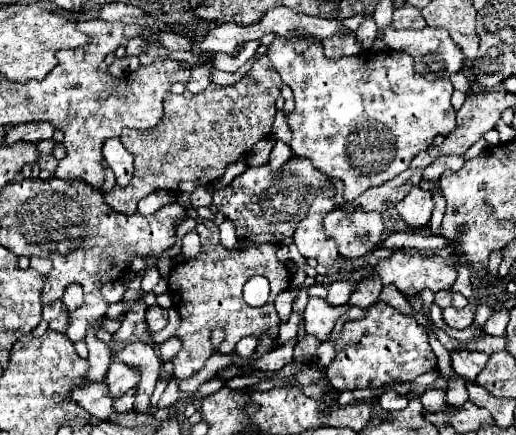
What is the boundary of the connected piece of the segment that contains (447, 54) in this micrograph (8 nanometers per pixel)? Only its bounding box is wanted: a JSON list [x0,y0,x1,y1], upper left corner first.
[384,26,464,80]

